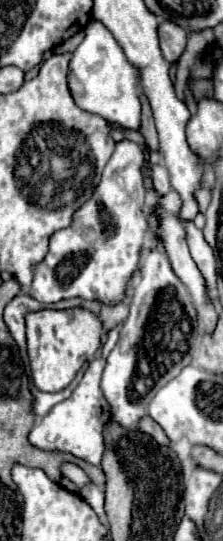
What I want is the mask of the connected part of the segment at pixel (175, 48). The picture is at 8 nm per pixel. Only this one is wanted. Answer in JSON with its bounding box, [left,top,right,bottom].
[158,21,188,63]

